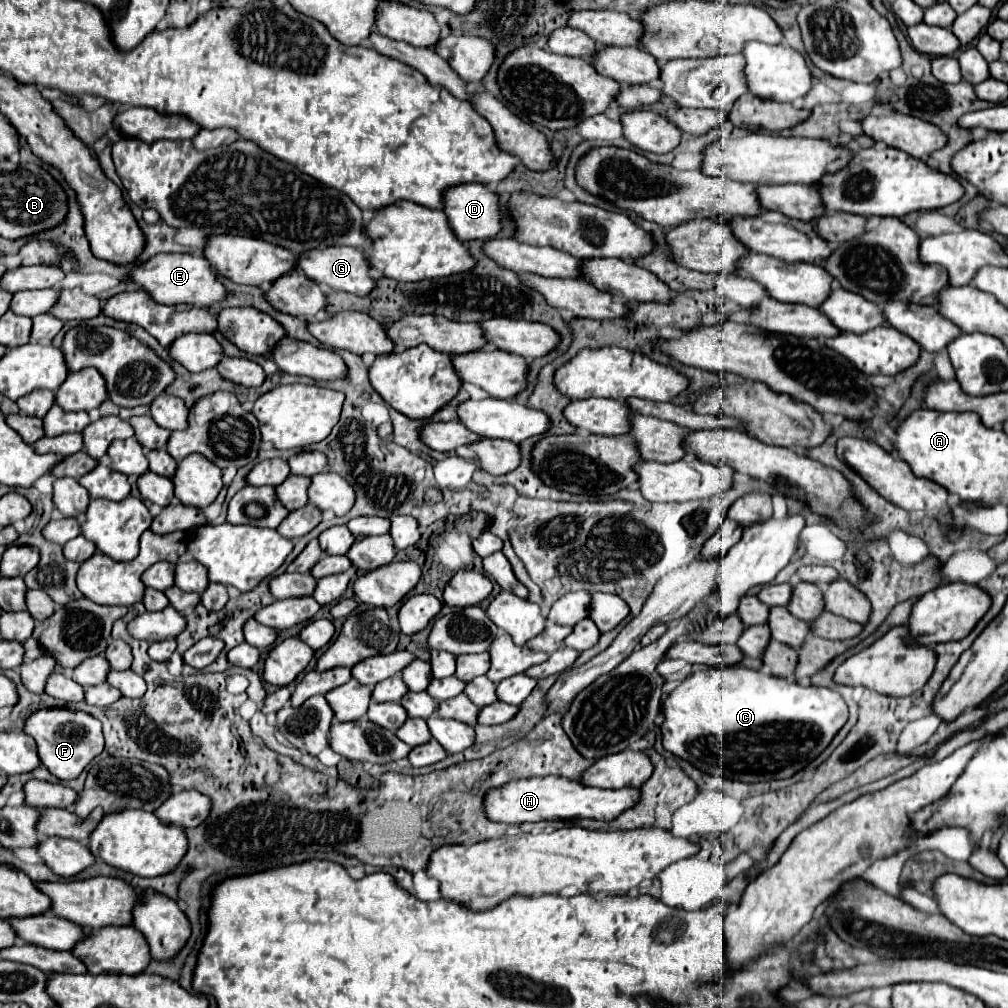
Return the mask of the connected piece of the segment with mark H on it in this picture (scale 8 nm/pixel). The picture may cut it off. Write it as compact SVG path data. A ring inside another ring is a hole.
M541 776L541 778L523 778L517 782L507 782L497 790L485 794L485 816L491 822L521 824L521 822L541 822L541 820L577 820L577 818L595 818L595 820L613 820L627 808L631 808L639 798L637 788L591 788L581 786L579 782L561 778L561 776Z

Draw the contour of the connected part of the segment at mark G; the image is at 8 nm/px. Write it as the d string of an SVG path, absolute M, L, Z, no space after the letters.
M327 246L321 250L309 250L305 254L299 254L297 268L311 278L313 282L331 288L331 290L343 290L351 294L369 294L373 288L373 278L369 276L369 264L361 250L349 248L349 246Z

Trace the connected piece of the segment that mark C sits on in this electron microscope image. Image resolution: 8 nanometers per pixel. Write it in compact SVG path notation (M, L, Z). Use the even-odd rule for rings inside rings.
M737 666L691 672L685 682L663 700L661 712L665 716L661 724L665 750L687 760L701 772L741 782L763 782L793 776L815 760L847 722L847 706L837 692L821 686L801 686L785 678Z

